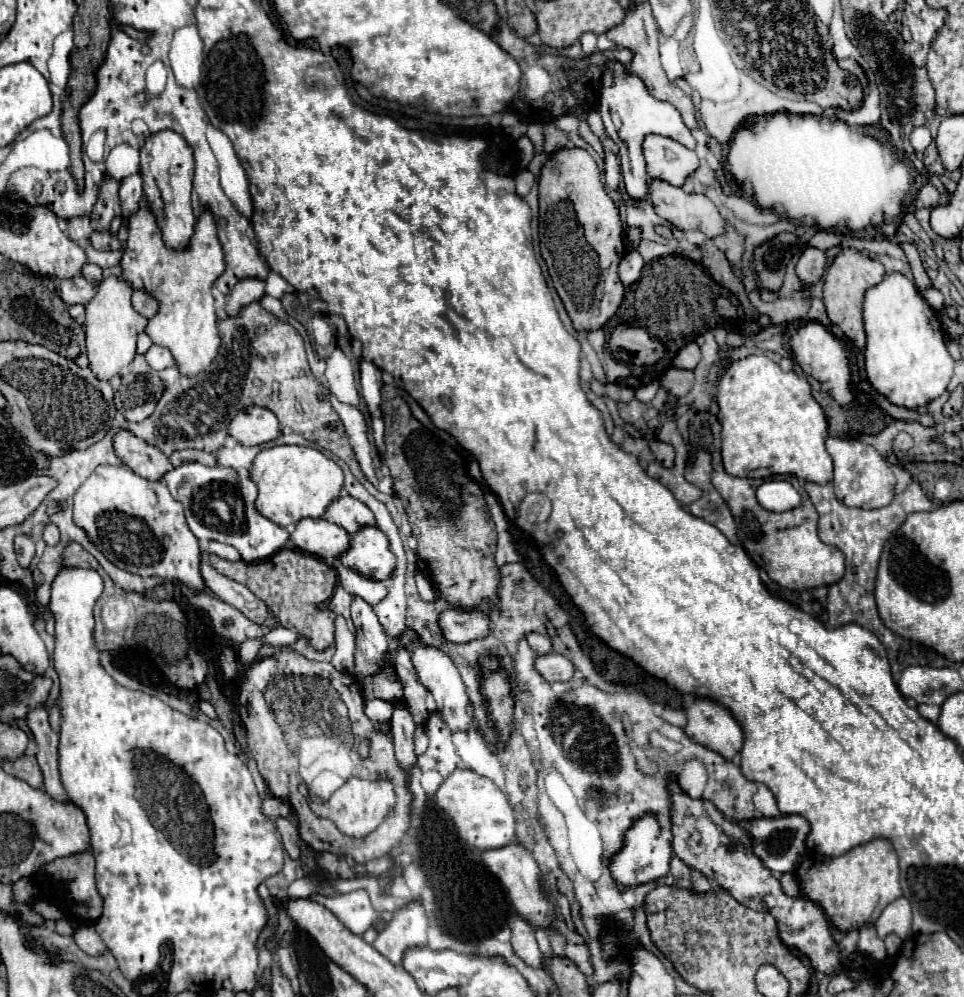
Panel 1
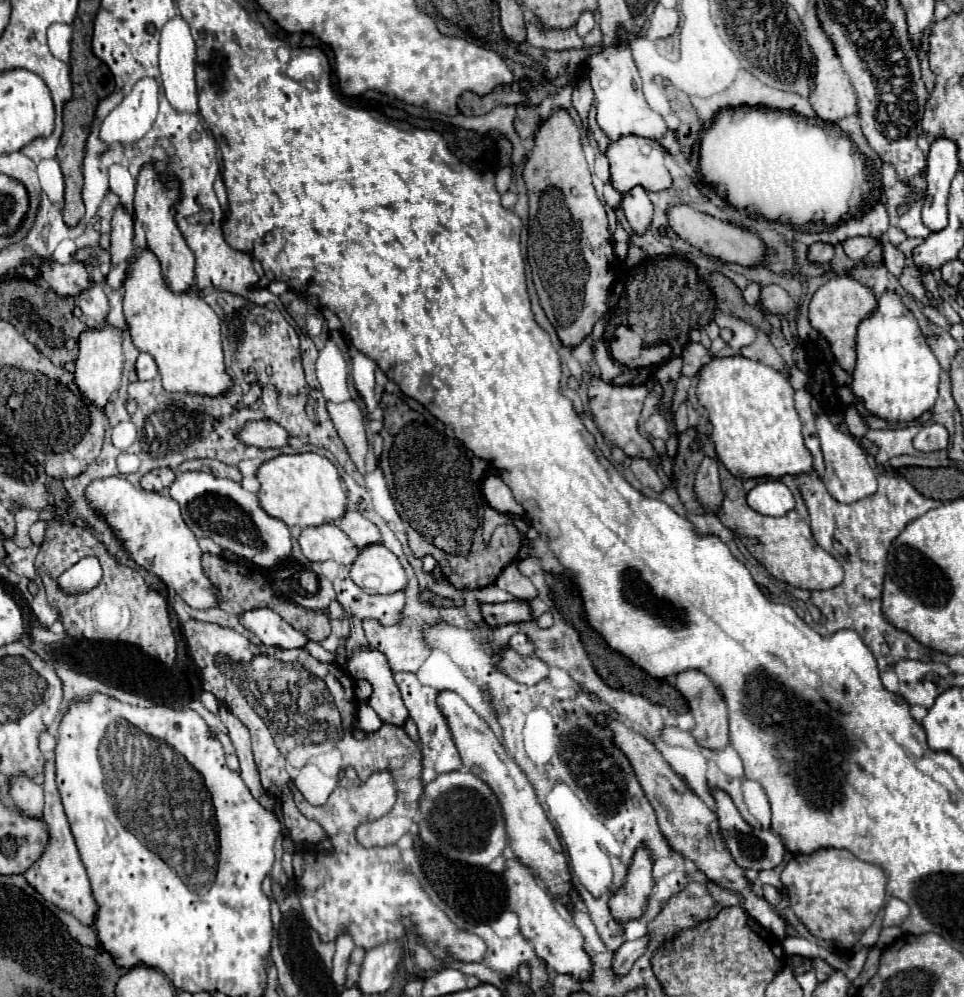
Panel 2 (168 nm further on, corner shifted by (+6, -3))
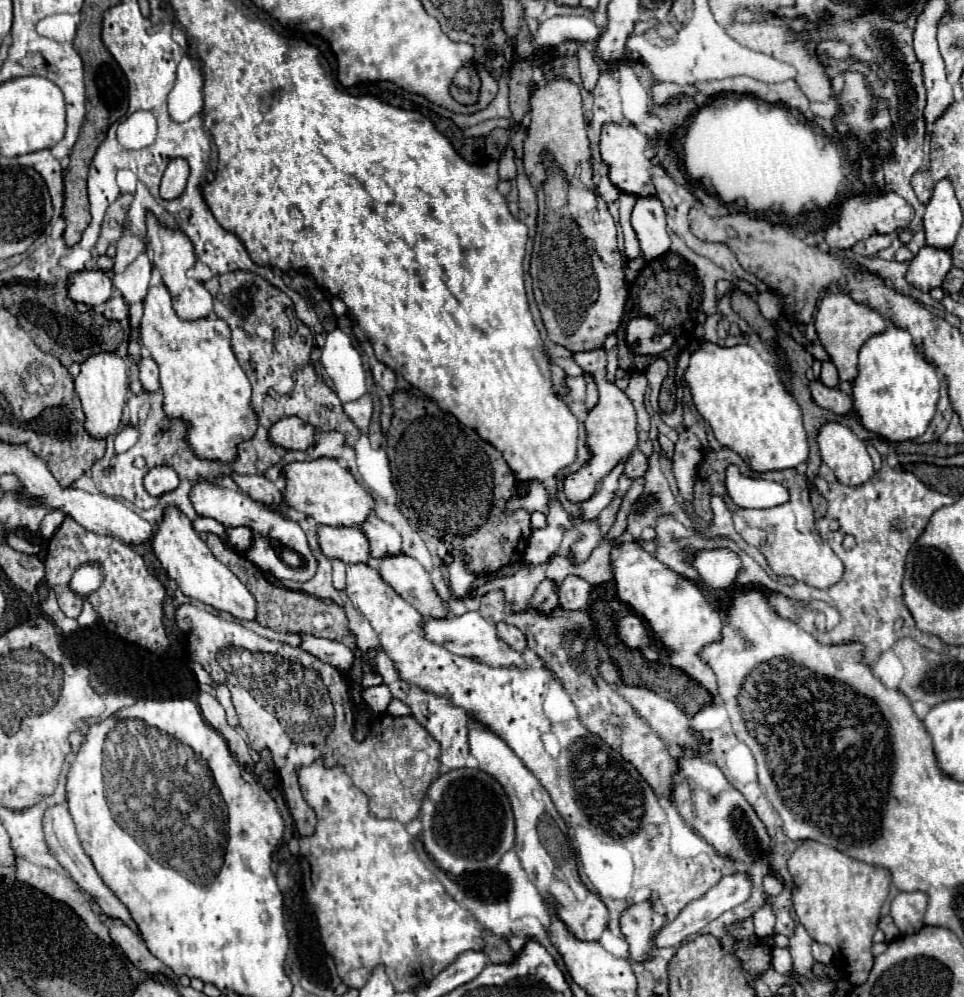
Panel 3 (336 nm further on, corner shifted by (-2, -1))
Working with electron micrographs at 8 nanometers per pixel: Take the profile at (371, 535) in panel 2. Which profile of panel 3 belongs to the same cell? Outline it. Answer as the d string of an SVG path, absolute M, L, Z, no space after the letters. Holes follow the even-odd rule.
M370 513L368 519L360 525L360 531L362 531L362 533L368 537L368 541L370 541L370 557L382 559L382 557L386 557L388 553L390 553L390 555L400 553L400 543L402 543L402 539L400 539L398 531L396 531L392 525L388 525L388 523L384 523L382 519L378 519L374 513Z

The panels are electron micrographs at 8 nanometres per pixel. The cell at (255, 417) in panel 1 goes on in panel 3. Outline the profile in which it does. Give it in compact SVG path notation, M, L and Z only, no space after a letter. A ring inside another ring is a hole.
M284 417L276 421L268 431L268 439L272 445L284 449L298 449L298 451L304 451L312 445L312 435L314 435L314 427L306 425L298 417Z

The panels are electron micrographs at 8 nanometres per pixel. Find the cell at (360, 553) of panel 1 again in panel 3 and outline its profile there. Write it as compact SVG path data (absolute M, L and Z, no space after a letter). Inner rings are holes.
M398 553L380 559L378 573L402 599L412 603L422 615L446 617L448 605L434 593L430 575L412 557Z

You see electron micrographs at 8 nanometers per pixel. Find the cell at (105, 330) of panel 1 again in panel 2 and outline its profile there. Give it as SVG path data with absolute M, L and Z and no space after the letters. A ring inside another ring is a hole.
M102 327L102 329L92 329L84 331L80 335L80 351L76 359L76 371L74 371L74 383L86 395L90 403L98 409L106 409L110 397L114 391L120 389L120 379L122 379L122 335L120 329L116 327Z

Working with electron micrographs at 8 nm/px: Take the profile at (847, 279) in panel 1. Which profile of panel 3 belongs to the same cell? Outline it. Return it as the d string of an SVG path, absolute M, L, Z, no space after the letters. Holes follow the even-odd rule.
M838 291L838 293L826 293L818 305L816 313L816 331L818 339L826 347L832 363L836 365L840 379L842 381L854 381L856 379L856 365L858 365L858 351L864 345L868 337L874 333L882 333L886 329L886 319L874 311L870 305L856 303L848 293Z

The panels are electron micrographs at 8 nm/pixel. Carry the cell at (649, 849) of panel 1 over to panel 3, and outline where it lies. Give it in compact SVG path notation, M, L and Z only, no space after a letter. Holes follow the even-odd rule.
M652 899L634 903L626 911L622 911L620 927L630 945L632 959L644 961L650 955L650 951L654 951L652 937L662 925L666 925L666 917L654 911Z

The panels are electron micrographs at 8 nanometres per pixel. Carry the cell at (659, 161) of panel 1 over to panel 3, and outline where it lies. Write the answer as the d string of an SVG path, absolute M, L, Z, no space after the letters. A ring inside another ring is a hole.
M608 123L602 127L602 139L600 139L600 151L604 163L610 167L610 181L624 193L636 195L636 197L646 197L648 195L648 185L650 185L650 169L652 161L644 155L646 147L650 145L648 135L640 133L634 125L630 127L620 127L614 123Z

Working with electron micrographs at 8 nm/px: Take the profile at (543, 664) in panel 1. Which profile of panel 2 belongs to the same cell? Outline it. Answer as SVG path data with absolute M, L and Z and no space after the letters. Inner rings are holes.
M502 649L496 659L500 671L518 683L534 685L548 677L548 665L538 657L522 657L514 649Z

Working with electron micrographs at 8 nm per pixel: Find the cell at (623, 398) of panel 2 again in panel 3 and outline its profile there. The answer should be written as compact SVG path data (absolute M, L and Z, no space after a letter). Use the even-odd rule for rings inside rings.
M600 347L588 353L574 353L572 359L584 369L584 373L592 375L592 379L596 381L598 393L600 393L598 405L590 411L586 419L586 431L588 431L586 441L588 441L588 447L592 449L592 461L586 467L582 467L578 473L564 479L566 497L570 501L586 501L594 495L598 483L612 471L612 467L624 457L628 457L638 447L638 429L636 429L636 409L632 401L622 389L618 389L606 377L606 351Z

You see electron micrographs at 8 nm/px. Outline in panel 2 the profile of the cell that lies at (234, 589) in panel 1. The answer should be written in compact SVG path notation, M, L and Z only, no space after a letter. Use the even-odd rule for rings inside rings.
M254 609L244 613L242 625L250 629L266 647L282 647L282 649L300 649L310 641L304 633L290 627L280 615L270 609Z

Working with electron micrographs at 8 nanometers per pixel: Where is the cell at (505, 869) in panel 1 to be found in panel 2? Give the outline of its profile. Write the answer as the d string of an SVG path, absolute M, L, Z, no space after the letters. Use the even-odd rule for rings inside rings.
M512 859L506 861L504 879L508 885L508 907L520 917L520 931L534 945L536 955L542 957L556 973L570 975L574 981L586 981L592 975L592 959L586 955L582 933L574 927L574 923L560 917L552 897L548 897L548 891L538 883L534 873L518 859Z

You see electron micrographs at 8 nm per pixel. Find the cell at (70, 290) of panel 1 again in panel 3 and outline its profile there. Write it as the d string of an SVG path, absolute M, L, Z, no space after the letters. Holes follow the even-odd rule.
M114 295L114 297L110 297L110 299L104 303L102 315L104 315L106 319L112 319L112 321L122 321L122 319L128 317L128 305L126 305L126 301L124 301L120 295Z

